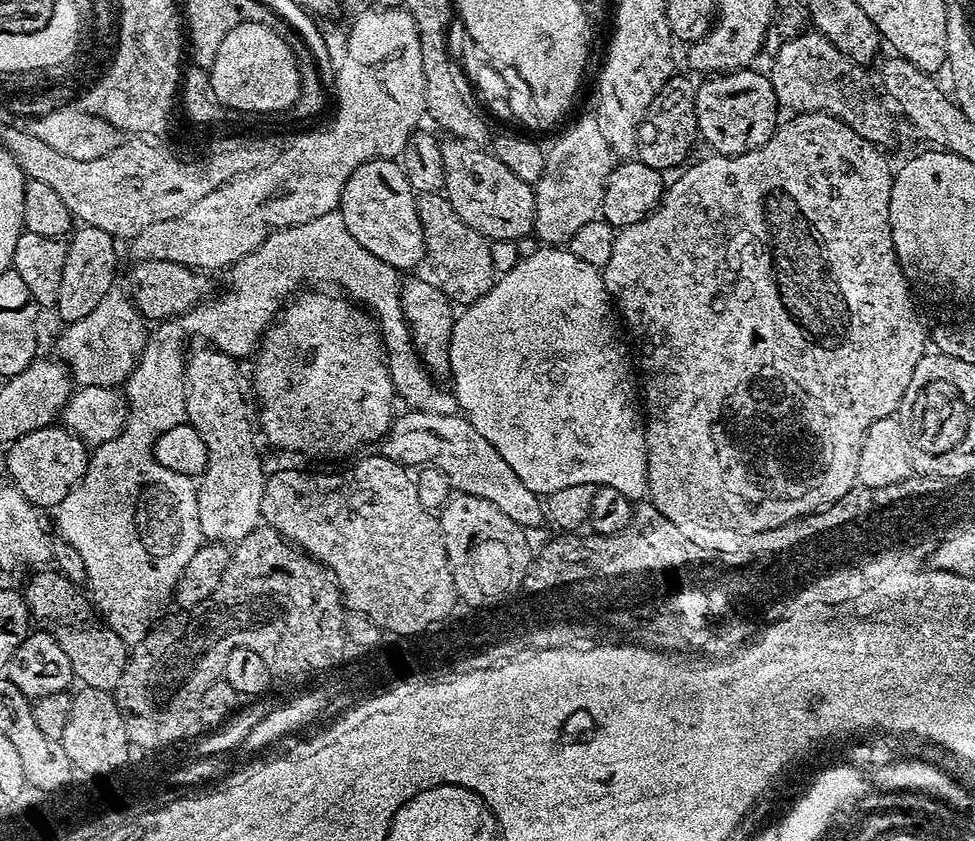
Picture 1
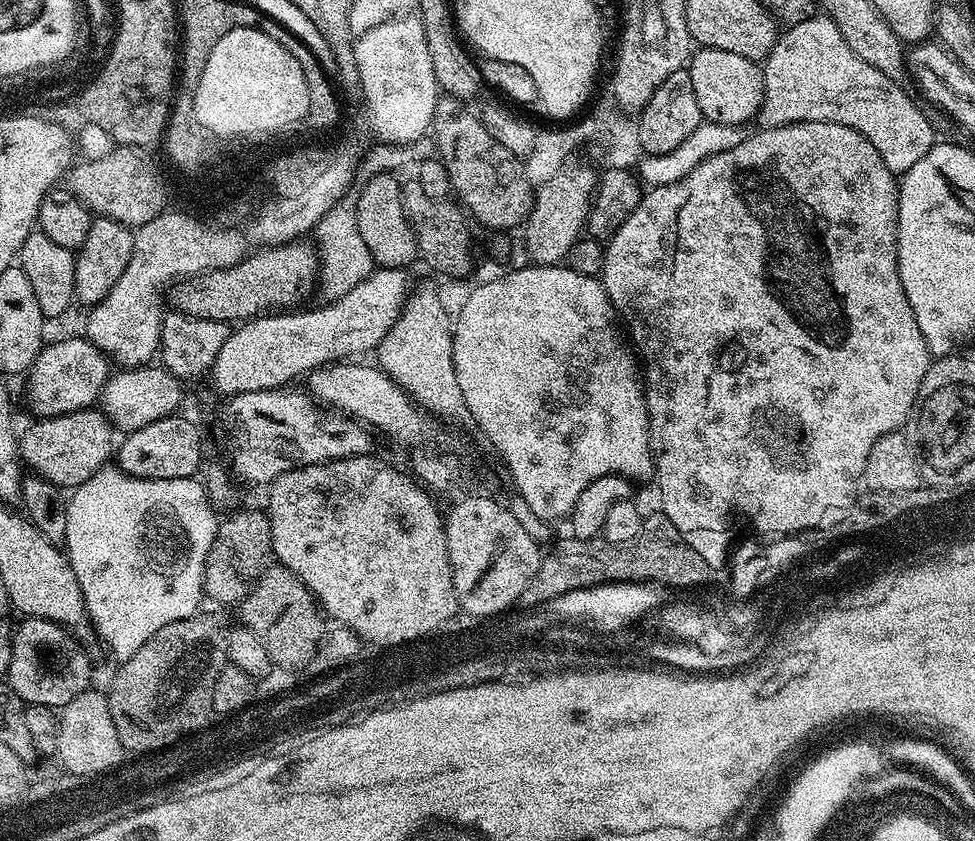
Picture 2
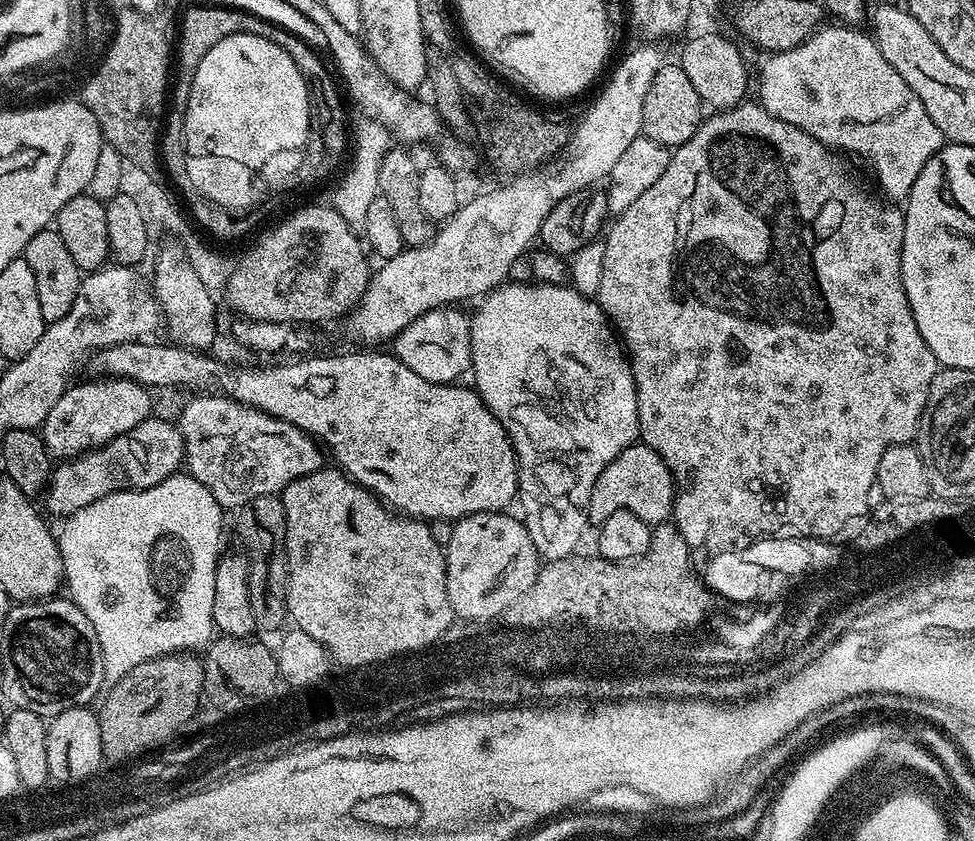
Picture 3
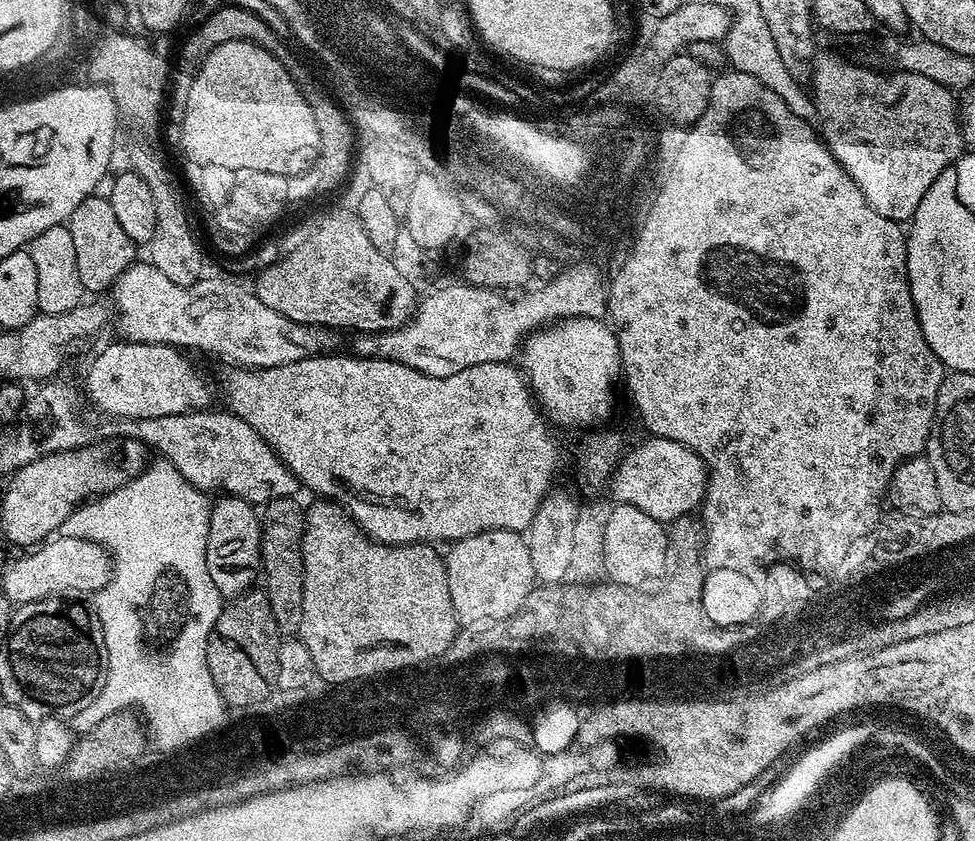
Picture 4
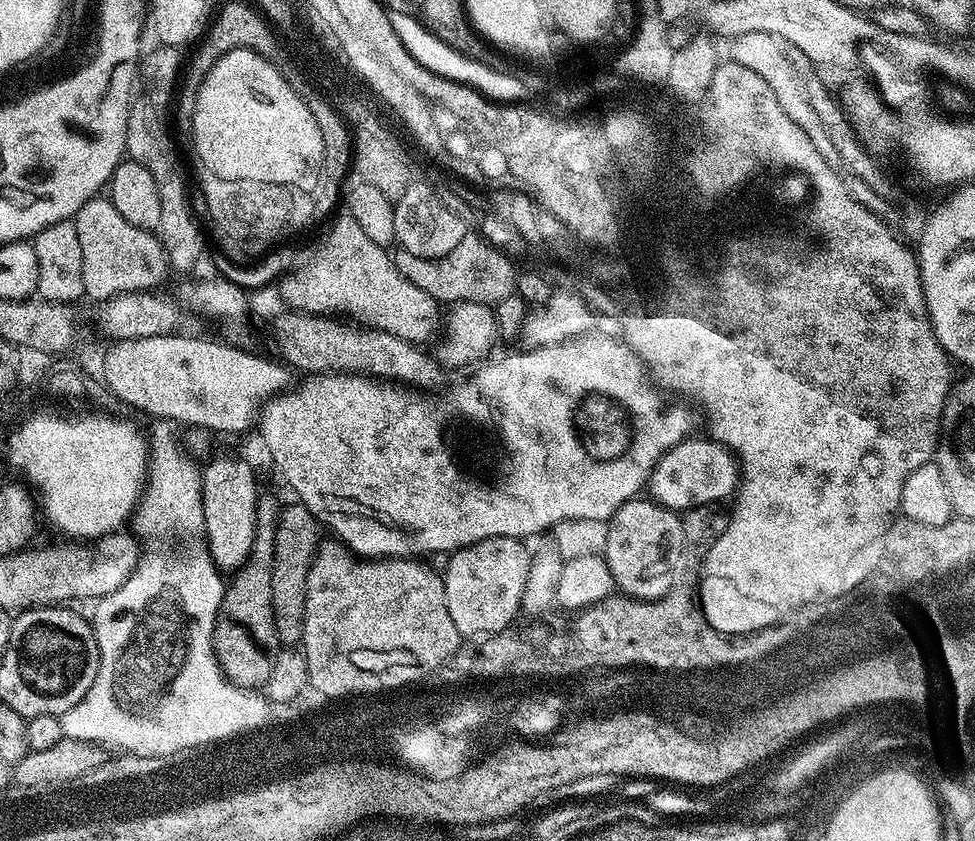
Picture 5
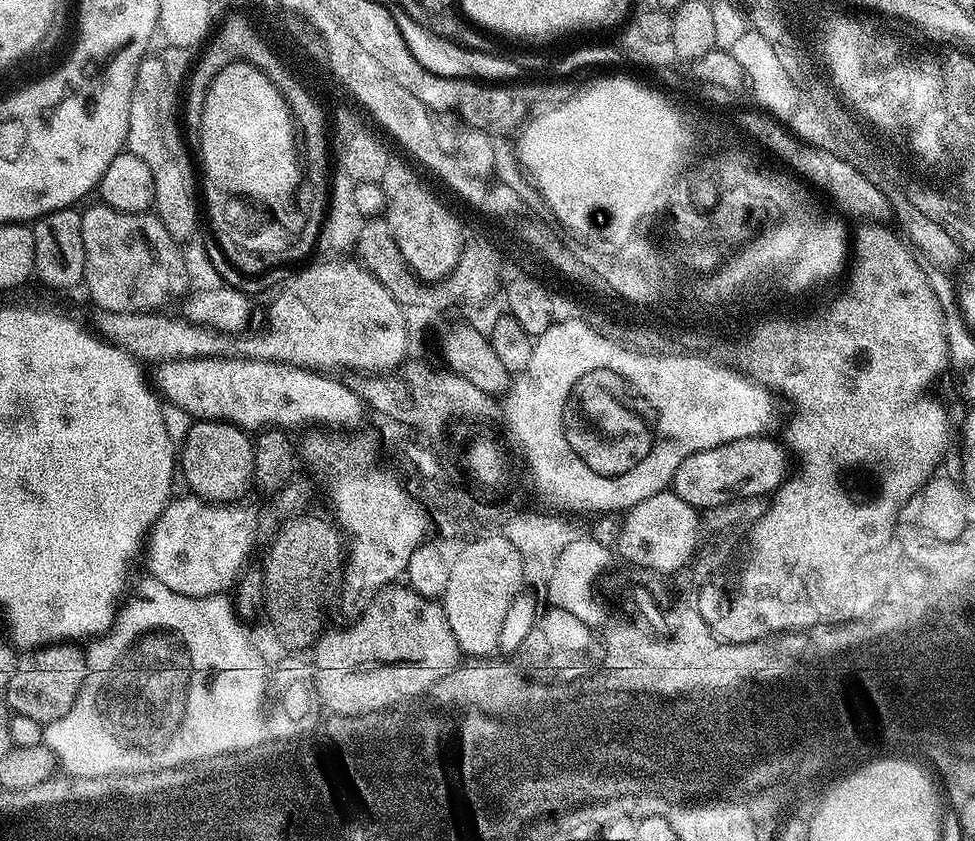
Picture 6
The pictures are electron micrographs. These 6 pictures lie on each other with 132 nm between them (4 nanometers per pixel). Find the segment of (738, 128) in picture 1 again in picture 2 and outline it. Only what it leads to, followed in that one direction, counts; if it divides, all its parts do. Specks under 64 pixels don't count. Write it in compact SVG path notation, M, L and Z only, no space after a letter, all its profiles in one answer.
M699 47L689 59L687 74L698 101L701 117L714 124L742 126L759 113L764 100L763 67L734 51Z

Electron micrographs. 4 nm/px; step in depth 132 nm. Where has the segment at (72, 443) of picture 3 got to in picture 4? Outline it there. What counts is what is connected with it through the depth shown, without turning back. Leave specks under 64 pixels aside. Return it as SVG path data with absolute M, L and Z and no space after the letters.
M119 342L104 348L92 360L83 387L86 396L105 417L158 418L166 414L195 412L209 407L212 388L187 360L185 353L169 344Z

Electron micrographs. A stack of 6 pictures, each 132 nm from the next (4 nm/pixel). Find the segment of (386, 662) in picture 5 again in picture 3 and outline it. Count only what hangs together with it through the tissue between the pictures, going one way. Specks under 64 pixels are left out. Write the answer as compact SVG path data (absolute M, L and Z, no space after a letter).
M336 466L322 467L290 482L282 499L288 615L309 641L328 643L340 659L359 663L424 644L440 628L453 627L448 623L451 606L446 590L445 549L441 541L436 541L431 523L389 508L369 488L363 488Z

